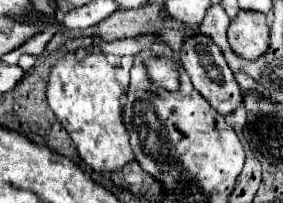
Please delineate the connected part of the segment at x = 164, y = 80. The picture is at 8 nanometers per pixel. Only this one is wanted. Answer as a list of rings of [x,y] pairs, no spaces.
[[[155,58],[147,64],[149,78],[157,84],[163,86],[165,90],[177,90],[179,88],[179,66],[171,60],[165,58]]]

